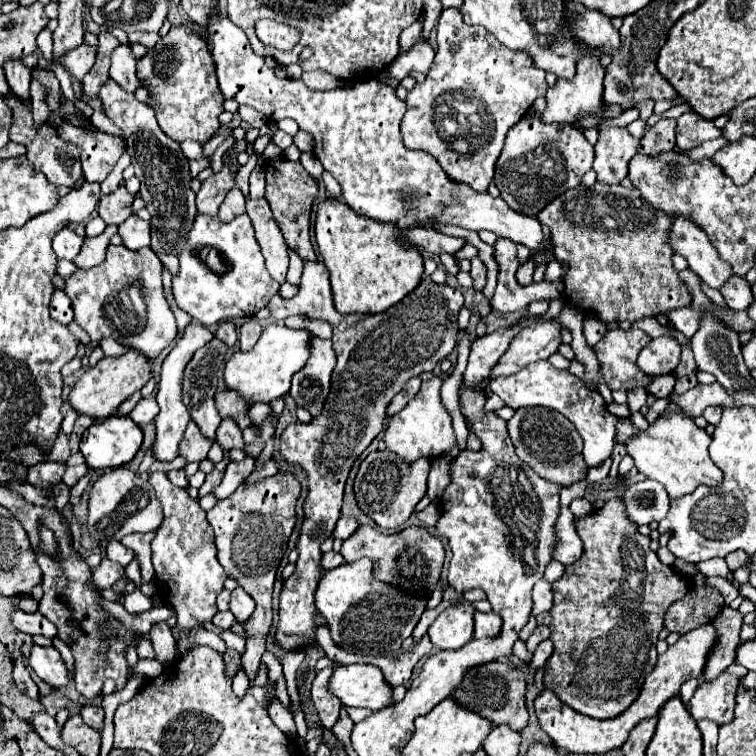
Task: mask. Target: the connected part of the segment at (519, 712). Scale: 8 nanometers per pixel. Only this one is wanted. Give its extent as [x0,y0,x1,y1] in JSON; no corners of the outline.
[451,661,529,731]

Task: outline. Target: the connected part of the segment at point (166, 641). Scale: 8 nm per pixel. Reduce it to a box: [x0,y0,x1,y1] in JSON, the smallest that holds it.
[149,623,177,663]

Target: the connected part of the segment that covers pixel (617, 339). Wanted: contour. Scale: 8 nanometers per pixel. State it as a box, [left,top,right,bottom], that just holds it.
[593,329,653,391]

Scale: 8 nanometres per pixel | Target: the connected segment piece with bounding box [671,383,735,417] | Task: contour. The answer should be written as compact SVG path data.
M711 383L711 385L697 385L693 389L689 389L683 395L671 395L673 403L681 405L685 413L689 413L691 417L699 417L703 413L705 407L709 405L727 405L727 407L735 407L733 397L729 397L727 393L721 393L719 383Z

